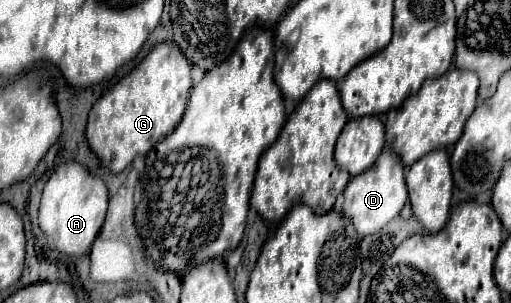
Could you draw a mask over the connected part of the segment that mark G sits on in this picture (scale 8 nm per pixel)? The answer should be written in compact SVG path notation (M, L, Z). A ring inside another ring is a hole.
M171 43L155 45L151 49L151 53L139 63L139 67L133 69L127 77L123 77L109 93L105 93L93 105L93 109L89 113L85 137L87 137L91 151L97 155L101 167L109 169L111 173L121 173L123 169L127 169L127 165L137 155L147 155L159 139L167 137L175 129L175 125L179 125L183 111L187 107L189 91L191 91L191 65L189 65L189 61L185 61L185 57L181 57L181 51L177 49L177 45L171 45Z

